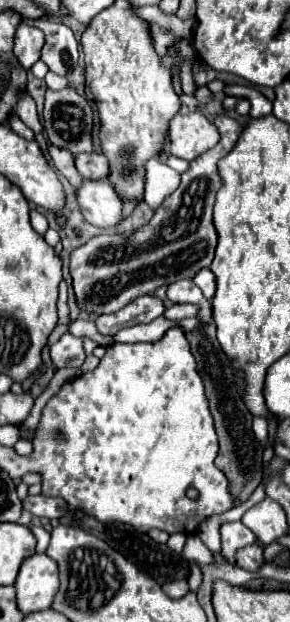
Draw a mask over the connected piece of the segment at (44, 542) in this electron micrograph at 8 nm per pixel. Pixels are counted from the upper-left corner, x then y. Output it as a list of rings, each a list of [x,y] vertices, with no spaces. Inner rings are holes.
[[[38,526],[38,528],[32,528],[32,532],[34,532],[34,536],[36,536],[36,540],[38,540],[38,544],[36,544],[36,552],[46,552],[46,548],[48,548],[48,544],[50,544],[50,534],[42,528],[42,526]]]

